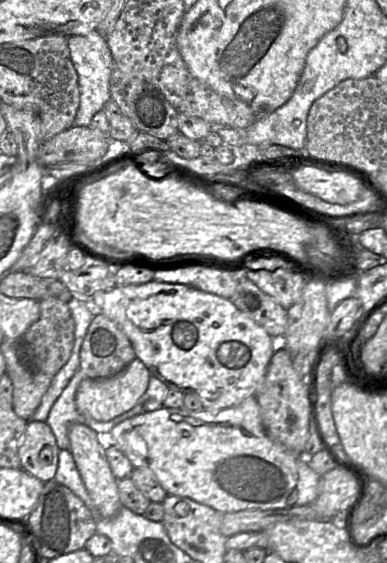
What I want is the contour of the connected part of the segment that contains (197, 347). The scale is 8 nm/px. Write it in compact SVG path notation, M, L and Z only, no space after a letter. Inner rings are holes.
M153 280L141 285L116 286L107 291L98 291L86 302L94 316L104 314L123 331L132 344L136 358L147 367L150 371L150 376L155 376L171 390L179 391L184 395L190 394L195 396L207 411L219 412L239 404L247 397L256 396L257 391L263 384L267 368L274 354L273 338L262 326L257 324L248 315L238 310L228 299L182 284L160 283Z

